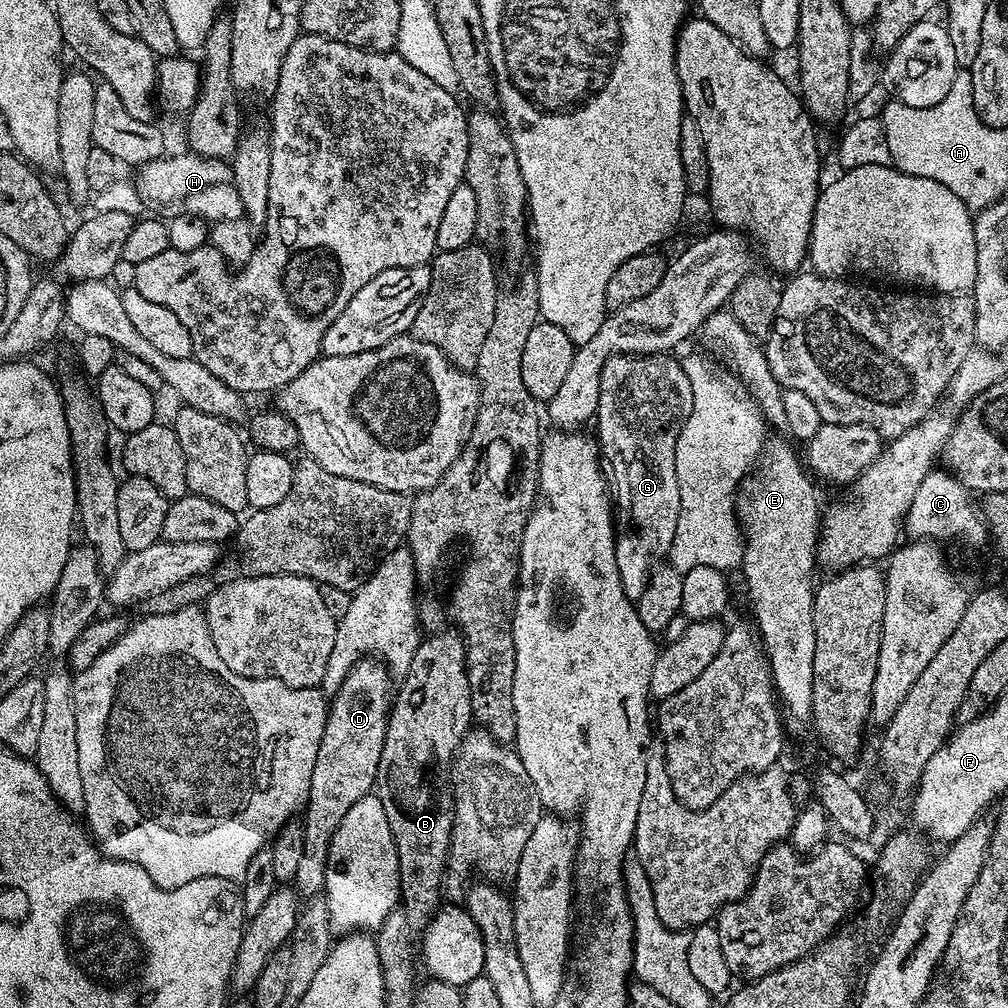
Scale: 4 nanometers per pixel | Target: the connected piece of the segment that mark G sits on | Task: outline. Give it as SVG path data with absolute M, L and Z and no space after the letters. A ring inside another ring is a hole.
M675 355L611 356L606 366L602 366L594 436L603 463L610 469L618 576L622 578L622 588L633 602L639 601L640 595L646 590L648 578L657 563L656 556L667 557L676 537L680 517L680 491L678 474L674 470L674 450L678 446L678 434L686 418L690 418L693 406L694 390L690 386L690 378L686 378L686 370L682 370Z

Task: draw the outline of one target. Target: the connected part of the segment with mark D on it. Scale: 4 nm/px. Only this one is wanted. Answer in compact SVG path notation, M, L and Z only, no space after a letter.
M365 658L346 674L342 686L331 697L328 717L322 730L322 742L318 746L318 758L314 758L314 774L310 774L308 802L302 812L304 826L304 849L298 865L298 874L294 874L292 884L297 897L311 898L324 892L324 871L328 868L328 843L334 836L334 830L346 818L346 810L358 802L358 798L369 795L376 787L378 762L382 758L382 746L386 738L386 726L390 711L390 673L383 663L376 658Z

